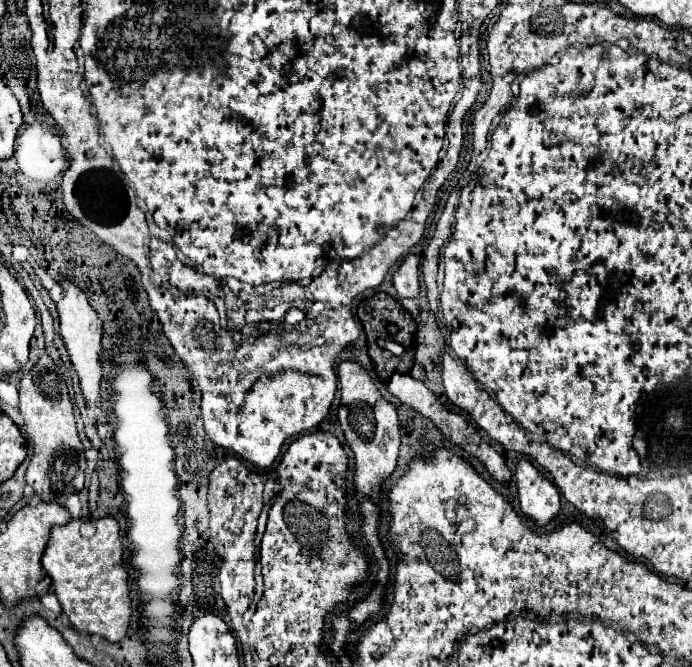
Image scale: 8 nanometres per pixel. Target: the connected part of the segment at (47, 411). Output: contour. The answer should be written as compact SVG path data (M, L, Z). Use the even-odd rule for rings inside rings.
M45 353L19 381L19 411L25 419L27 433L33 439L33 459L27 467L27 483L43 501L65 503L65 499L83 489L85 455L83 443L75 429L73 405L69 401L65 377L59 365Z

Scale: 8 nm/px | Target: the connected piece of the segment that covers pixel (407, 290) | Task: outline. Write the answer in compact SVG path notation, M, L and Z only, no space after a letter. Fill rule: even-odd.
M409 253L393 273L393 287L397 289L399 297L419 295L419 257L415 253Z

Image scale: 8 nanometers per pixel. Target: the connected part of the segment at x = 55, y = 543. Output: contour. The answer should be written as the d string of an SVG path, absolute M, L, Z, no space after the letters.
M113 517L99 521L73 519L69 525L55 525L41 557L43 569L53 581L53 591L63 613L79 633L97 633L109 643L119 643L127 635L131 617L131 597L127 571L123 569L123 545L119 525Z

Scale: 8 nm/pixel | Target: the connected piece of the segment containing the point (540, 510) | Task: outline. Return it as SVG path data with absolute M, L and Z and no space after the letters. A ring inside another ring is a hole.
M521 457L513 475L519 491L521 511L537 525L547 525L559 515L559 491L557 487L527 459Z

